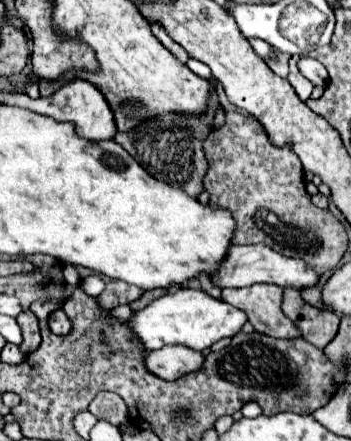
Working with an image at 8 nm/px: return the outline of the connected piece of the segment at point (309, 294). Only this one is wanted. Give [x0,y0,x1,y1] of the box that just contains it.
[301,285,325,309]

